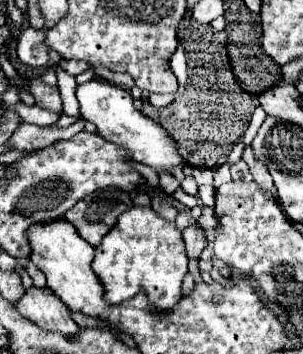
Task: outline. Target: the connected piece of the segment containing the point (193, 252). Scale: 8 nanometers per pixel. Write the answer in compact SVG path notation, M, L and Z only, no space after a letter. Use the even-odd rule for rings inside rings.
M185 228L183 230L183 240L185 240L185 246L187 246L189 260L199 260L201 252L207 246L207 238L201 232L197 232L195 228Z

